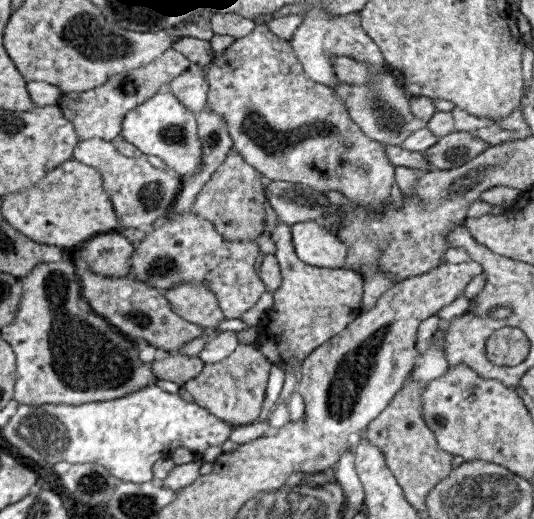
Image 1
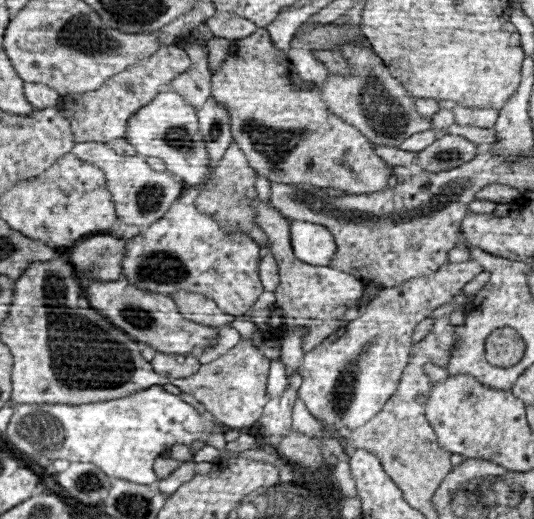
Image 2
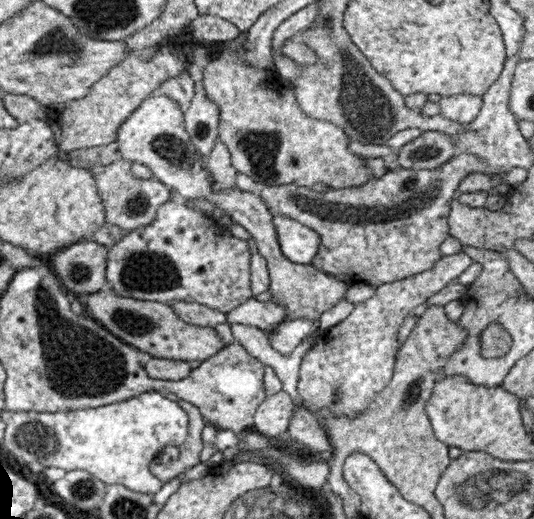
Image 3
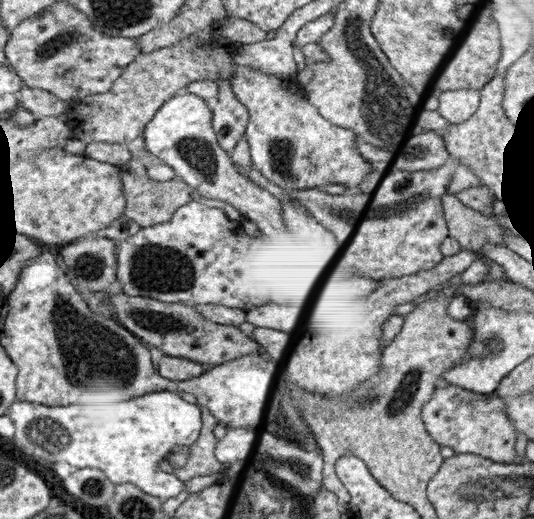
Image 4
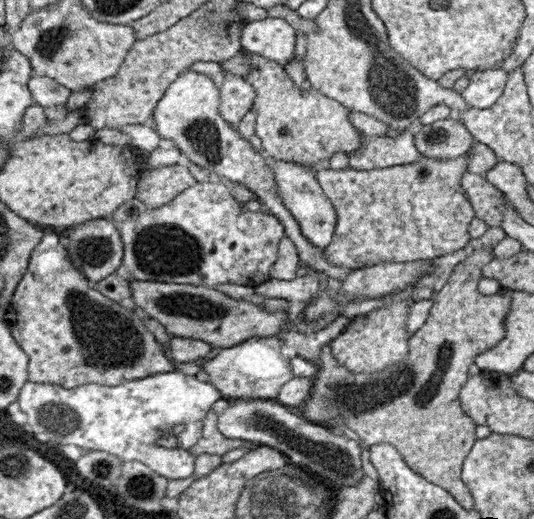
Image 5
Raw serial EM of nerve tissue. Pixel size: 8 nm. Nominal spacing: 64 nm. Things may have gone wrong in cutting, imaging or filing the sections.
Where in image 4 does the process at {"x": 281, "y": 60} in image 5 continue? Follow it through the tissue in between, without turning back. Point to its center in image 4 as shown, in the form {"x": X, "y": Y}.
{"x": 274, "y": 57}

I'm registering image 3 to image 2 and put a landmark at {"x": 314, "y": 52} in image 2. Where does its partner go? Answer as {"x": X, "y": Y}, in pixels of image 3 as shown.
{"x": 297, "y": 52}

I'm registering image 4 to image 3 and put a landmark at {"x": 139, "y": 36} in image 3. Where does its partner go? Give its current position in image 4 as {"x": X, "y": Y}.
{"x": 165, "y": 35}

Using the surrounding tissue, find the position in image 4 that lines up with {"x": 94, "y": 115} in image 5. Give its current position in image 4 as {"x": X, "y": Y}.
{"x": 85, "y": 129}

